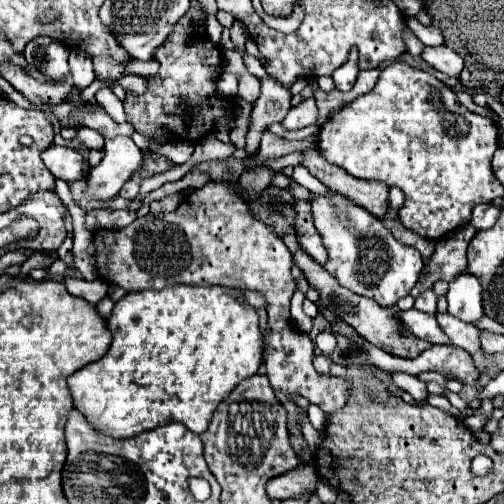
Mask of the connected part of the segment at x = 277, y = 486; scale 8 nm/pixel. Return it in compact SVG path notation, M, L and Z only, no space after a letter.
M304 467L300 471L292 469L288 473L282 473L280 477L272 477L266 485L266 493L270 499L288 499L288 497L296 497L298 493L304 491L314 491L316 489L316 473L312 471L312 467Z

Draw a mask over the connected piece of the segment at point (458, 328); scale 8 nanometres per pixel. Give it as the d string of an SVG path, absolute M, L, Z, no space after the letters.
M438 313L436 319L442 331L448 335L452 345L466 349L470 355L474 355L480 349L480 329L478 327L474 327L472 323L464 323L452 317L450 313Z

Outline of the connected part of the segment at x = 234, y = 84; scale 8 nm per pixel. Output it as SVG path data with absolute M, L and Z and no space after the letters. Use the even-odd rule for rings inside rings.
M222 73L220 81L218 81L218 93L224 99L232 99L238 93L238 77L234 73Z

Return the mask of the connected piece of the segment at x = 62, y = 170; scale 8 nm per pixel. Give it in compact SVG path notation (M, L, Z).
M50 145L42 153L42 159L56 179L72 183L86 177L84 155L78 149L64 147L64 145Z

